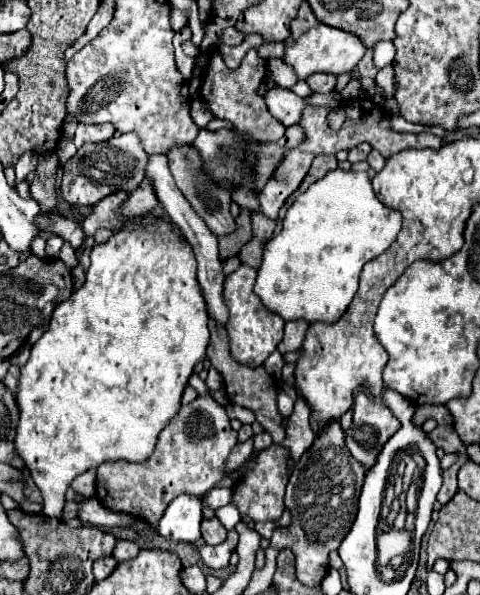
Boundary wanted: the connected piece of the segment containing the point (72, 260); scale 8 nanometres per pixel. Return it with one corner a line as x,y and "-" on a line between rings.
64,242
64,246
60,248
58,258
60,258
68,268
74,268
74,266
78,264
78,260
76,260
76,256
74,256
74,250
70,248
70,244
68,244
68,242

